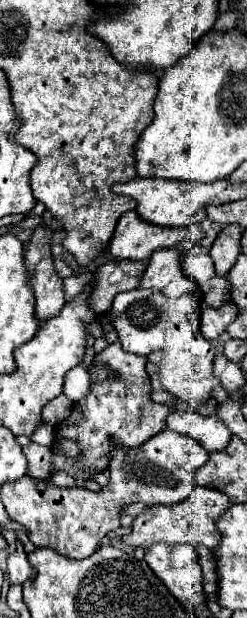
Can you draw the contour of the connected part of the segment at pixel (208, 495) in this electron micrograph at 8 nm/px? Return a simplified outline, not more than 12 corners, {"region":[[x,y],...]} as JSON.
{"region":[[196,486],[180,504],[136,516],[128,546],[218,546],[226,494]]}

